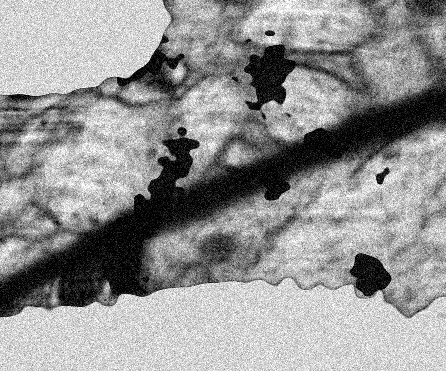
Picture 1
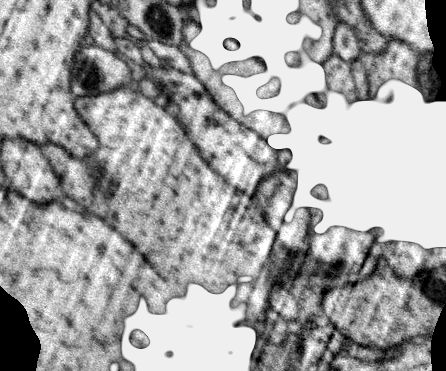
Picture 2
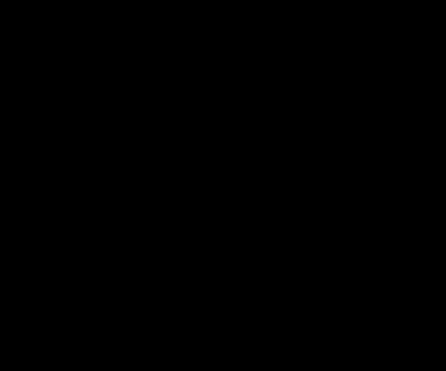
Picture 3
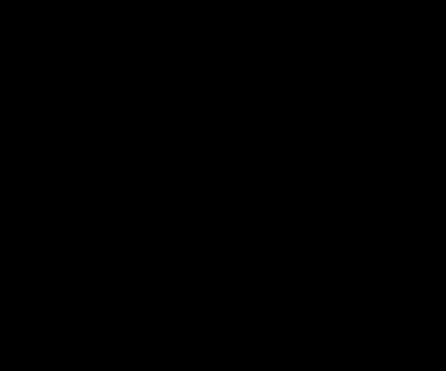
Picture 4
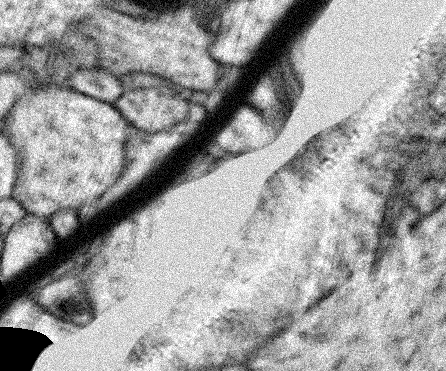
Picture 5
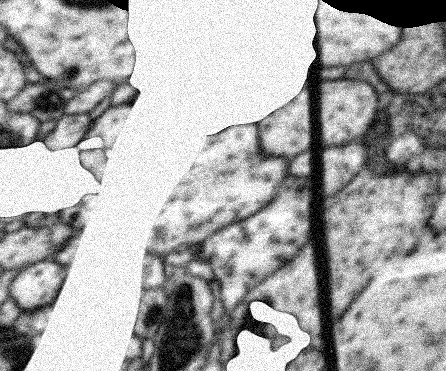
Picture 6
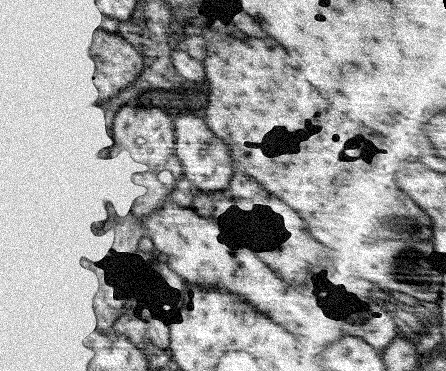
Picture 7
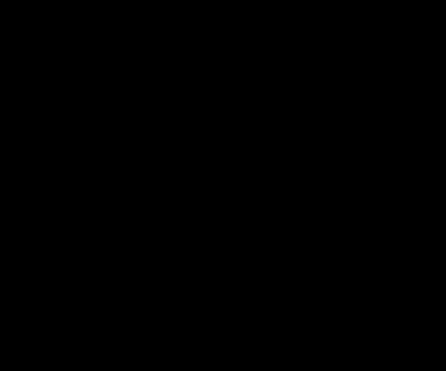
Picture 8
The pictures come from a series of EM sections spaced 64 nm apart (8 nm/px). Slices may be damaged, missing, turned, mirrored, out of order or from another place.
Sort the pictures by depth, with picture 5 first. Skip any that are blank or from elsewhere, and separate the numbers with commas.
5, 2, 7, 1, 6

